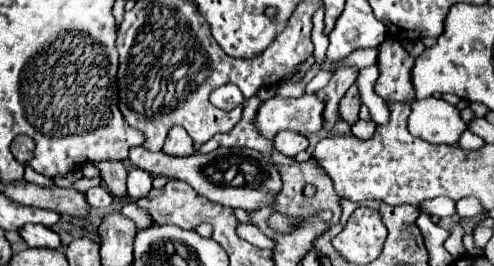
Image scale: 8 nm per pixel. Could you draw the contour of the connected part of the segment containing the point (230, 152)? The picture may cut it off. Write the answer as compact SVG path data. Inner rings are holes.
M133 147L129 159L135 167L151 173L163 175L167 179L181 179L189 183L197 193L207 199L225 205L225 207L241 207L245 211L253 211L257 207L269 205L273 195L281 189L281 175L277 173L273 161L255 149L217 149L207 155L189 155L189 157L173 157L163 151L147 151L145 147ZM165 171L165 173L163 173Z

